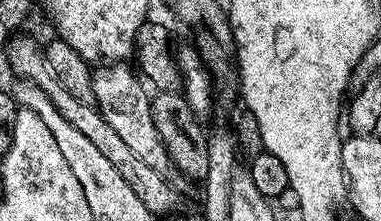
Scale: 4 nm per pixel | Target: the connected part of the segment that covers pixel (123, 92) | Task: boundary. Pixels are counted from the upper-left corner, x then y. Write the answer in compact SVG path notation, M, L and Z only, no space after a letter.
M113 62L98 67L92 73L96 107L102 118L113 127L139 159L166 179L172 187L180 192L186 191L186 186L189 186L188 179L174 164L155 126L150 93L147 94L146 85L135 72L135 75L133 74L129 67L131 66L123 62Z

